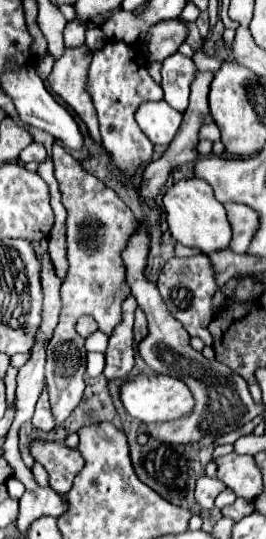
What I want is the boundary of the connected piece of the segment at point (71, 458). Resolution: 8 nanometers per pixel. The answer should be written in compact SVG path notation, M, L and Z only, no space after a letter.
M34 439L30 445L34 461L42 463L50 475L50 487L62 495L72 489L74 477L82 471L84 459L78 449L64 445L62 441Z

